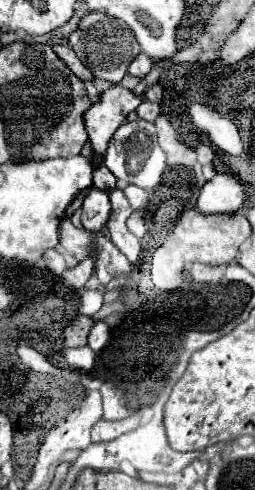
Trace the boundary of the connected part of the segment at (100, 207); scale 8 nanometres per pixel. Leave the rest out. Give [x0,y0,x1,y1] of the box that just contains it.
[82,190,112,234]

